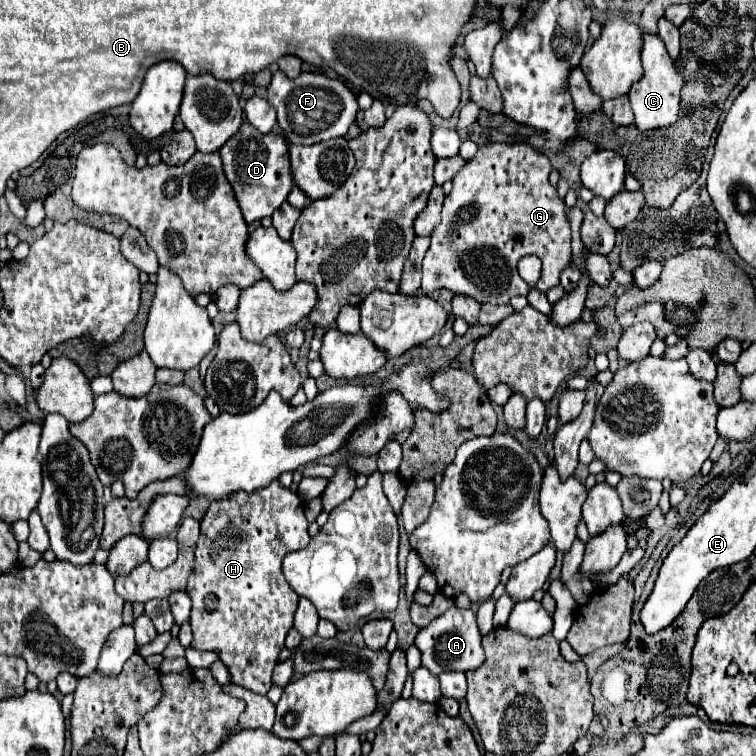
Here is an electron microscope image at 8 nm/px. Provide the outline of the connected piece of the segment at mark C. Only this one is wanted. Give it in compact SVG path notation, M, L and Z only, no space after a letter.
M643 34L641 44L641 62L643 62L643 78L637 80L629 88L629 102L635 114L635 124L641 132L649 132L655 128L673 126L677 122L679 112L679 92L683 88L683 78L675 70L675 64L663 44L663 40L655 34Z

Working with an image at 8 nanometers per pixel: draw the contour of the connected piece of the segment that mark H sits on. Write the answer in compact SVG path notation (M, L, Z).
M273 480L273 484L269 488L263 488L263 490L257 490L253 494L247 494L247 492L237 492L225 500L219 500L219 502L213 502L201 522L201 538L197 540L197 550L195 550L195 570L193 574L189 576L189 584L187 584L187 594L193 602L193 610L191 610L191 628L193 628L193 642L191 642L191 648L193 650L211 650L215 648L217 652L221 652L221 660L227 664L229 672L231 672L231 678L235 684L255 692L255 694L267 694L267 690L271 688L273 680L271 680L271 672L277 664L277 658L279 658L279 652L285 648L285 634L289 632L289 628L293 626L293 614L297 610L297 602L299 602L299 596L291 590L291 586L285 582L283 578L283 572L281 572L281 560L285 554L289 552L295 552L295 550L303 550L307 548L309 544L309 534L307 534L307 520L305 520L305 514L303 514L303 502L297 494L293 494L289 488L283 488L279 484L279 480Z

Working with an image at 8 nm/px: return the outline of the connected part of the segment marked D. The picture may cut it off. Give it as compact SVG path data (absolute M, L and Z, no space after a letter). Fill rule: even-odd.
M243 122L237 136L223 144L219 150L223 158L223 168L233 192L237 196L239 208L247 224L271 216L293 190L293 174L289 168L289 146L279 134L261 134L249 122Z

